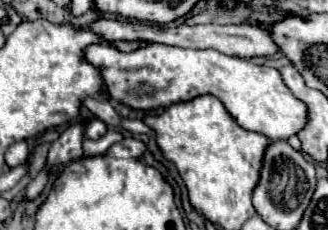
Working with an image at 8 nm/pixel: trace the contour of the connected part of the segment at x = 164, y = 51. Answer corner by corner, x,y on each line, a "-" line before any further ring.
146,43
126,53
114,45
88,45
84,49
84,59
90,61
102,73
102,81
106,81
106,99
130,109
162,111
174,103
192,101
194,97
200,97
200,95
214,95
224,103
226,111
234,117
234,121
240,127
262,133
274,141
288,139
290,135
296,135
306,125
306,105
290,93
290,89
282,83
282,77
276,69
260,67
246,59
230,57
214,49
184,49
184,47

